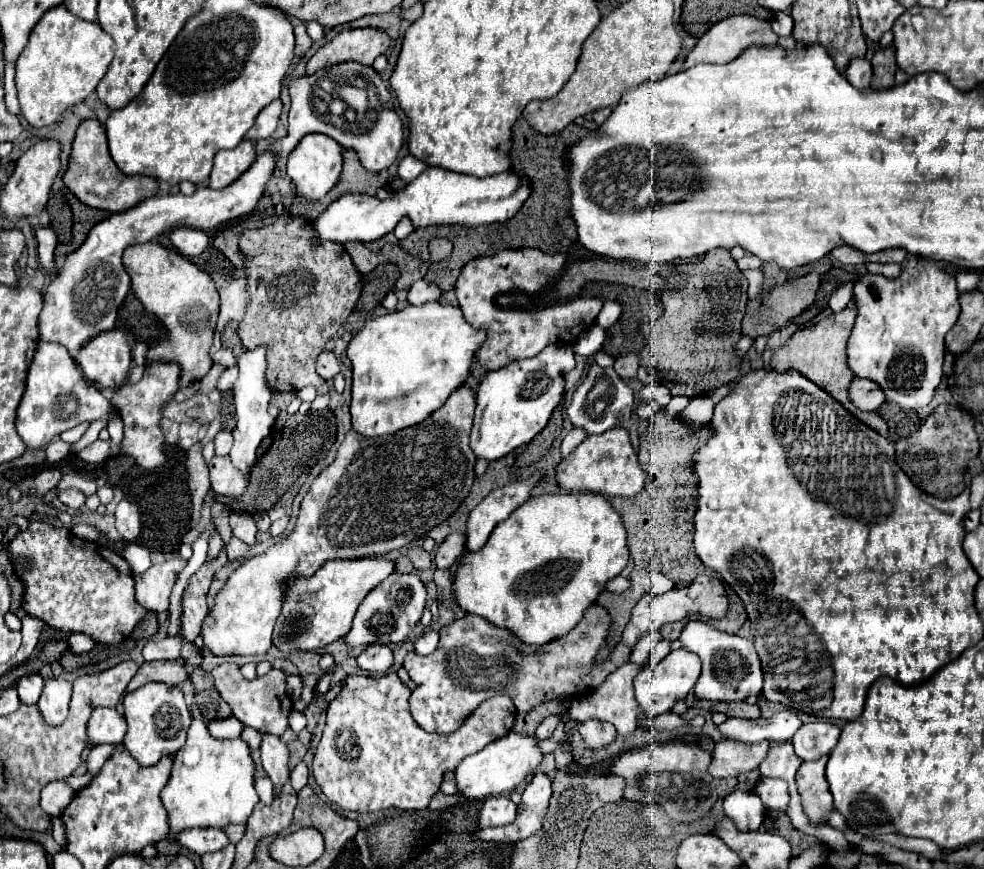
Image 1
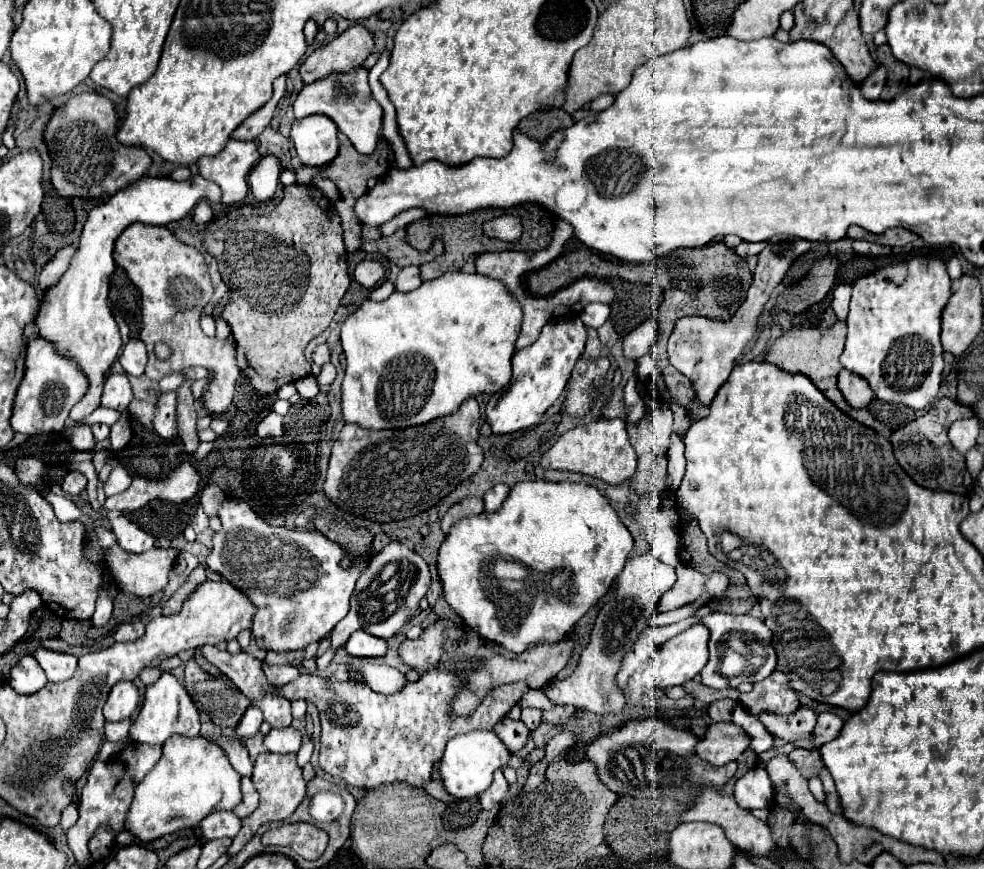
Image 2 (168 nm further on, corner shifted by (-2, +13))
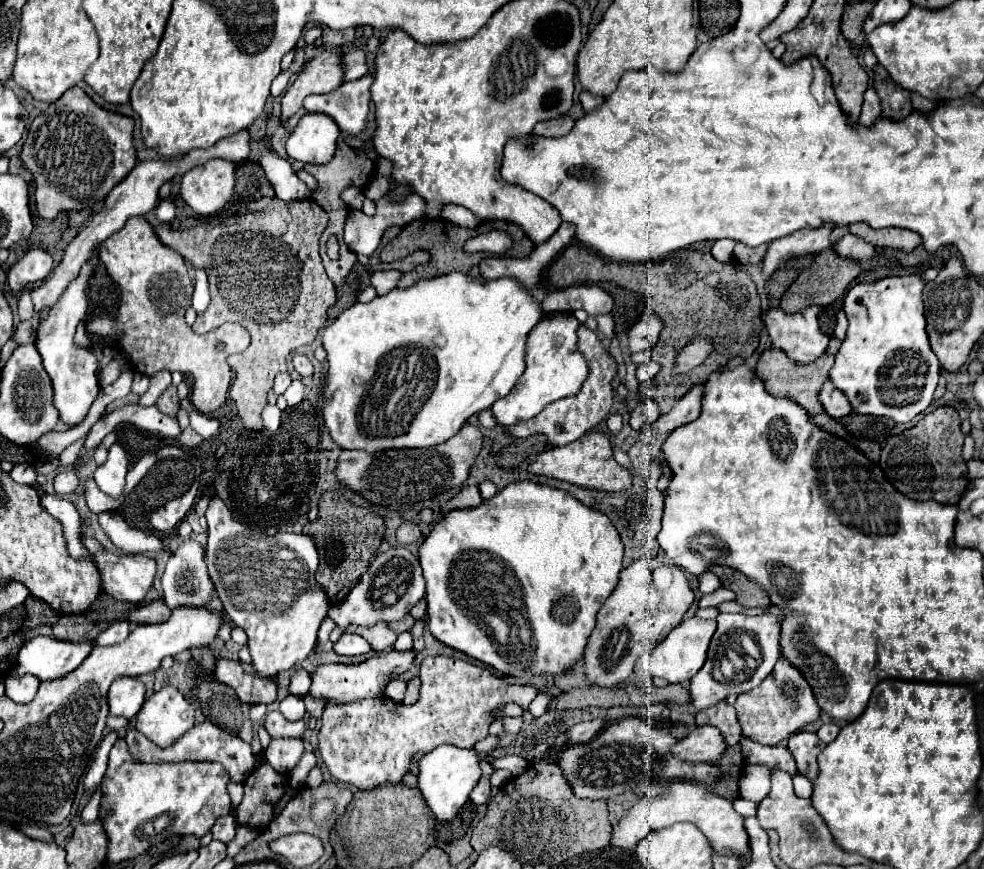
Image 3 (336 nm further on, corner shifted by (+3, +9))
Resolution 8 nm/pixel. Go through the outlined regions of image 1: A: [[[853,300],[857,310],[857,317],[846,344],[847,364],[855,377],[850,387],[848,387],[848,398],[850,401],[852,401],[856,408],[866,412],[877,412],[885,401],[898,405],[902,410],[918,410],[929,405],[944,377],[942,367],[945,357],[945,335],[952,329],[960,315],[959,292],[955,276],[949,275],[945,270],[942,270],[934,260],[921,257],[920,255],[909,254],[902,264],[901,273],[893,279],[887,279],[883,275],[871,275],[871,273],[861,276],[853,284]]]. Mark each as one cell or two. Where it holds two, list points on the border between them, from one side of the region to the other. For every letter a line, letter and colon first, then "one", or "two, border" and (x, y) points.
A: two, border (855, 378), (873, 380), (883, 391), (885, 400)

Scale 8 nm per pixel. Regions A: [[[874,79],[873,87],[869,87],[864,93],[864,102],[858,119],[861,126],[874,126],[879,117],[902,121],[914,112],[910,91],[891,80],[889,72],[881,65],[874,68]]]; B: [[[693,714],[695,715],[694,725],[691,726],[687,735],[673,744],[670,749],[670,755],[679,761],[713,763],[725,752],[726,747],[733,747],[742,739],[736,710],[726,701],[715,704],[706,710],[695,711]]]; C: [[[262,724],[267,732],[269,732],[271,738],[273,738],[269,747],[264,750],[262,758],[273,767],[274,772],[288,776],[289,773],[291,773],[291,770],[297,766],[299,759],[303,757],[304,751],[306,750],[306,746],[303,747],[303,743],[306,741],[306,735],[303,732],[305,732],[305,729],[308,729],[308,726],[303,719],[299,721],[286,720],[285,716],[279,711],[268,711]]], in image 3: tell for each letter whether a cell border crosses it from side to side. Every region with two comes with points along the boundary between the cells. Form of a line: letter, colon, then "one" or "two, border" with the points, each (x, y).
A: two, border (873, 87), (879, 99), (882, 116)
B: two, border (694, 725), (712, 725), (718, 731), (726, 746)
C: two, border (304, 738), (279, 737), (273, 739)

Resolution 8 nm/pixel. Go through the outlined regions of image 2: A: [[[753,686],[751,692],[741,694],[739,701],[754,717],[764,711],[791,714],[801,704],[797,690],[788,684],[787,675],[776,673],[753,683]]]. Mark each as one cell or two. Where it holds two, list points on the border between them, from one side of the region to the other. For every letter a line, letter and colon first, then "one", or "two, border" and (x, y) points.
A: one

